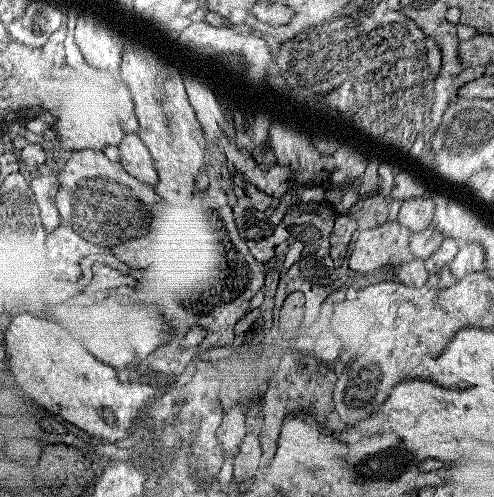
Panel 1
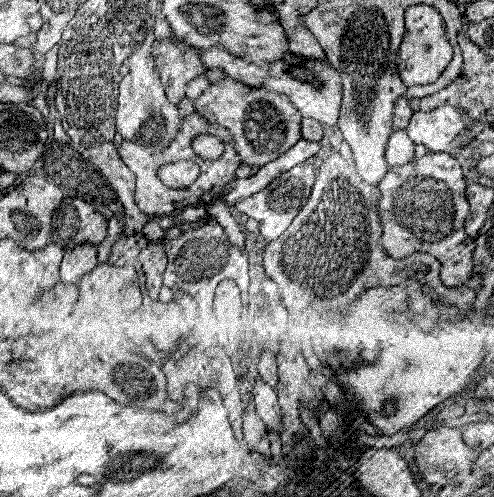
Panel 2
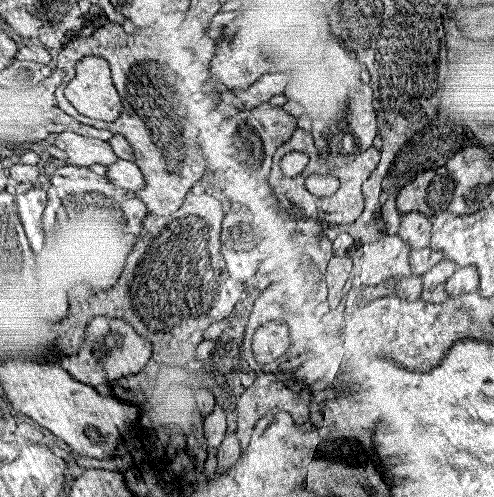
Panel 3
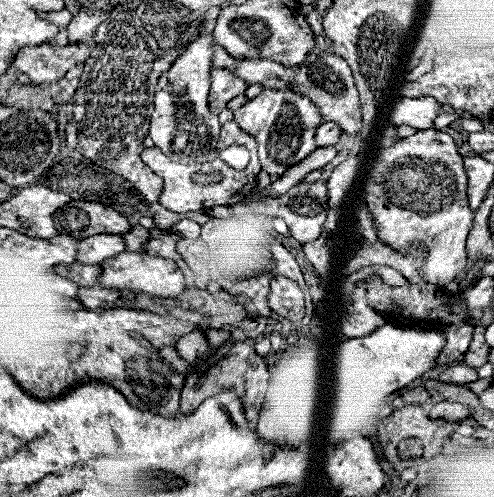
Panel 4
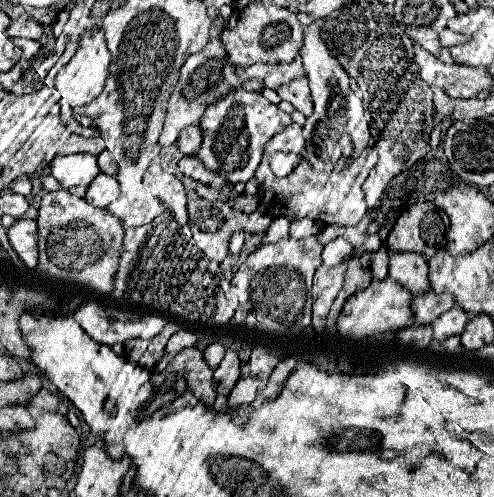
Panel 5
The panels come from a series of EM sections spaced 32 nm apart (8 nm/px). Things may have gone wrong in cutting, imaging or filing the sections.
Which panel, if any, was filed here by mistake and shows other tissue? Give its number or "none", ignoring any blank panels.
none

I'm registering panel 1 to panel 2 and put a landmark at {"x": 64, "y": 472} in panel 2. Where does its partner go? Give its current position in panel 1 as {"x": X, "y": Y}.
{"x": 446, "y": 452}

